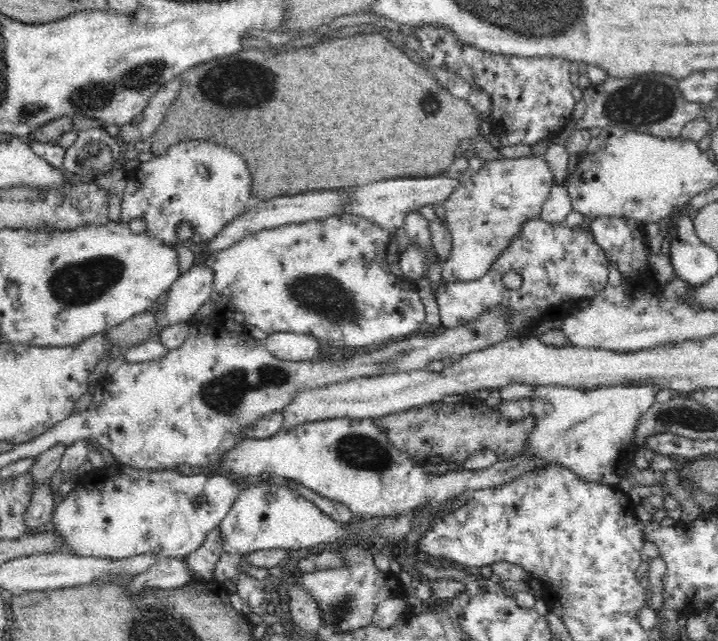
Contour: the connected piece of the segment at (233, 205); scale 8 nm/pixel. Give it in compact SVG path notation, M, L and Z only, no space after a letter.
M204 139L184 140L173 144L162 156L141 163L132 172L125 171L125 176L127 188L121 202L121 221L128 223L133 218L141 218L146 224L147 232L166 245L182 242L176 237L176 227L182 221L189 222L193 227L191 241L194 244L213 239L223 226L246 210L246 203L252 192L252 178L244 160L236 152L230 152L228 148L216 146Z

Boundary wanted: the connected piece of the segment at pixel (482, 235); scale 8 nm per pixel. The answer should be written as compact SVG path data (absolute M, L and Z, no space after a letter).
M542 156L482 161L477 173L462 181L442 203L444 222L453 238L452 252L441 266L442 286L482 278L522 230L522 224L539 218L541 206L555 185L553 172Z

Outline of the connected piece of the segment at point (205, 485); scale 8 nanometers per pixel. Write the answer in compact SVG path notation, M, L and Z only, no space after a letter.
M121 464L98 470L98 476L92 477L92 482L90 477L86 475L86 480L79 480L74 490L55 508L52 516L54 532L62 537L65 552L110 559L144 553L154 553L159 558L182 559L198 550L208 534L221 525L240 490L252 482L221 474L183 475L174 470L152 472Z

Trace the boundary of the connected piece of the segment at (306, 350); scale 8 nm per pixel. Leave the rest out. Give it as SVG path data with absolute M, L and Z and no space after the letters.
M274 332L267 336L265 347L280 360L300 362L316 358L318 339L293 332Z

